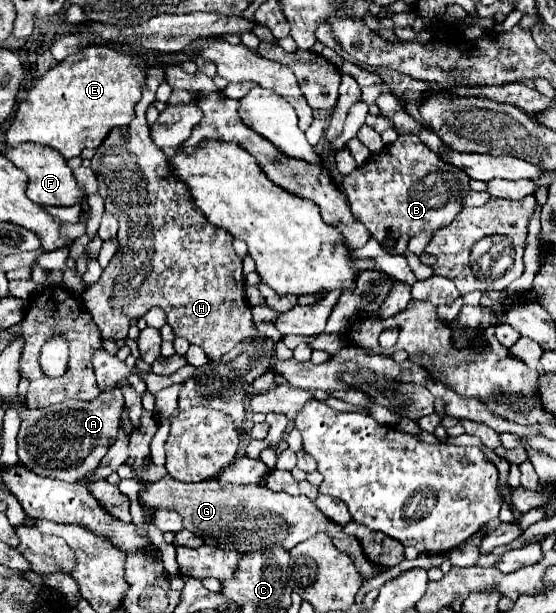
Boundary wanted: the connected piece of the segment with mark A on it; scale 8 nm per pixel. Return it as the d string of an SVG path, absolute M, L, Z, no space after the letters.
M120 388L100 392L94 400L64 400L56 406L24 410L18 432L18 460L38 476L80 482L94 474L98 462L116 442L124 396Z

